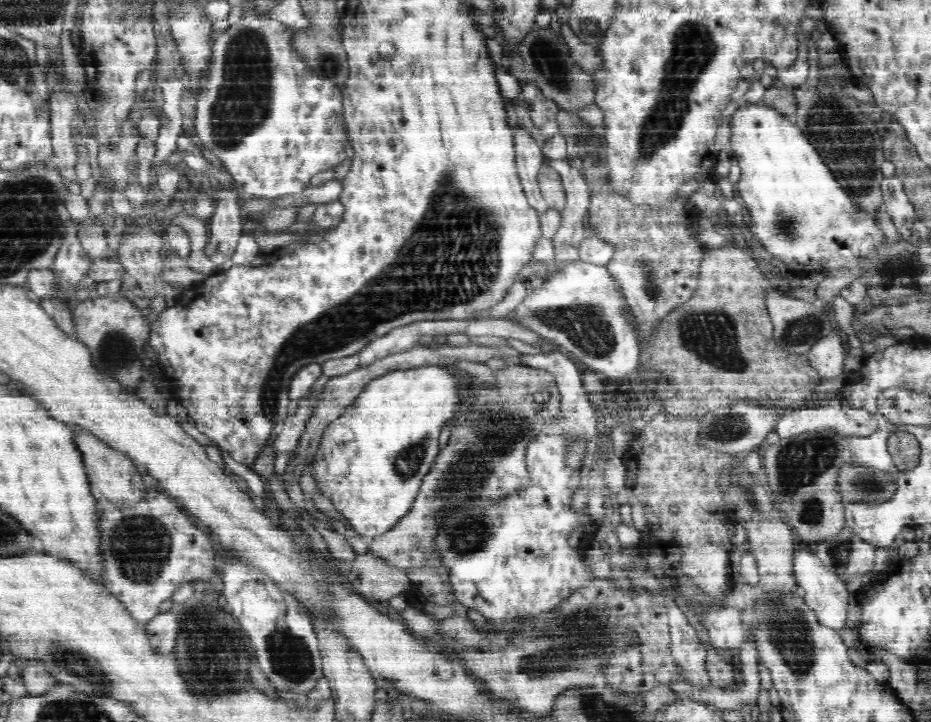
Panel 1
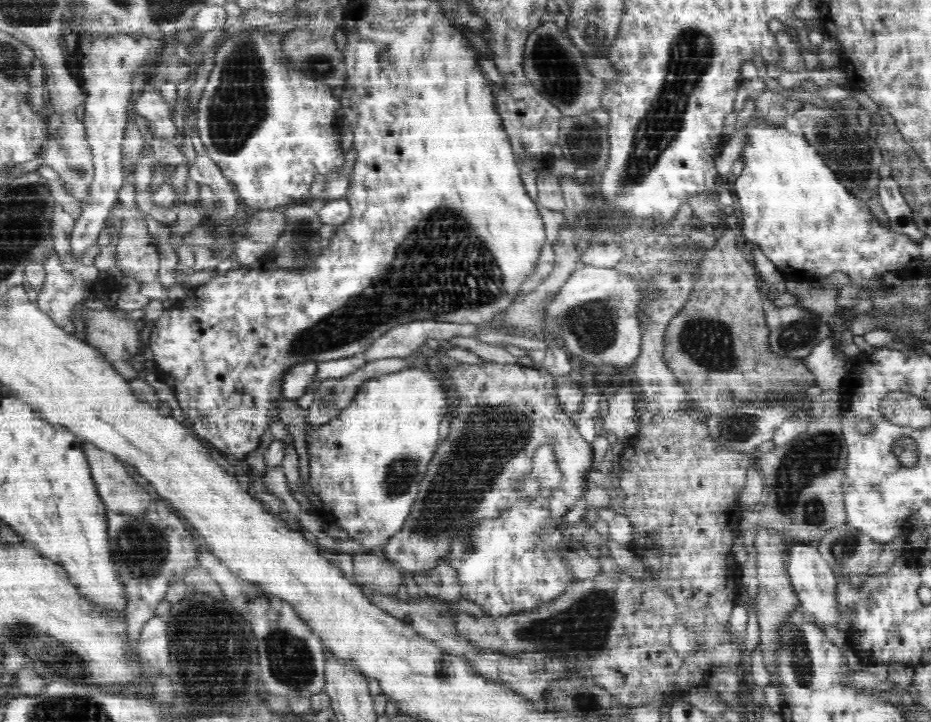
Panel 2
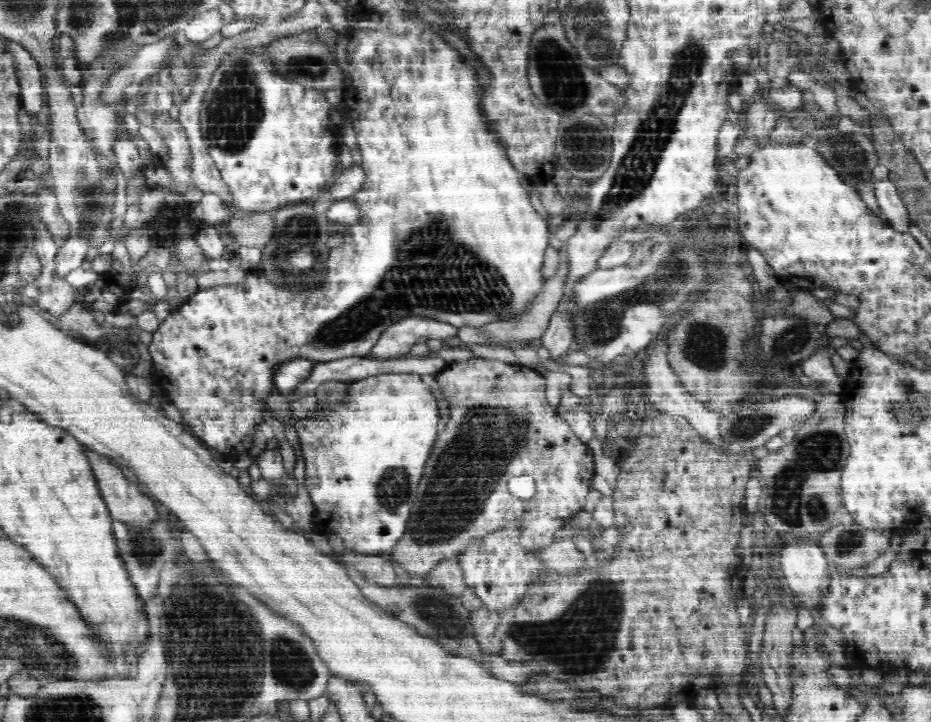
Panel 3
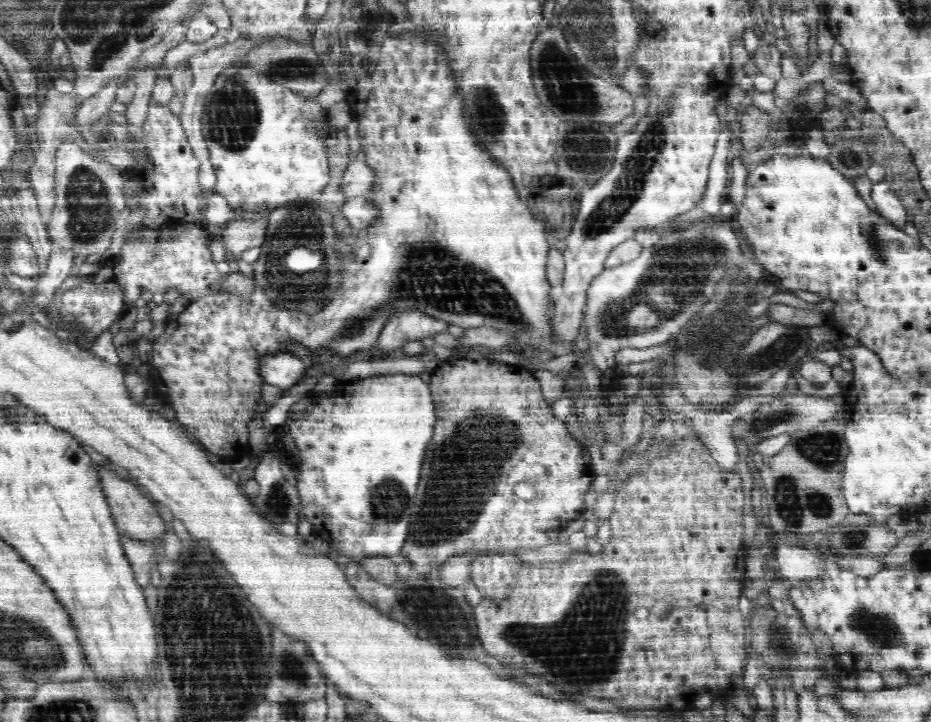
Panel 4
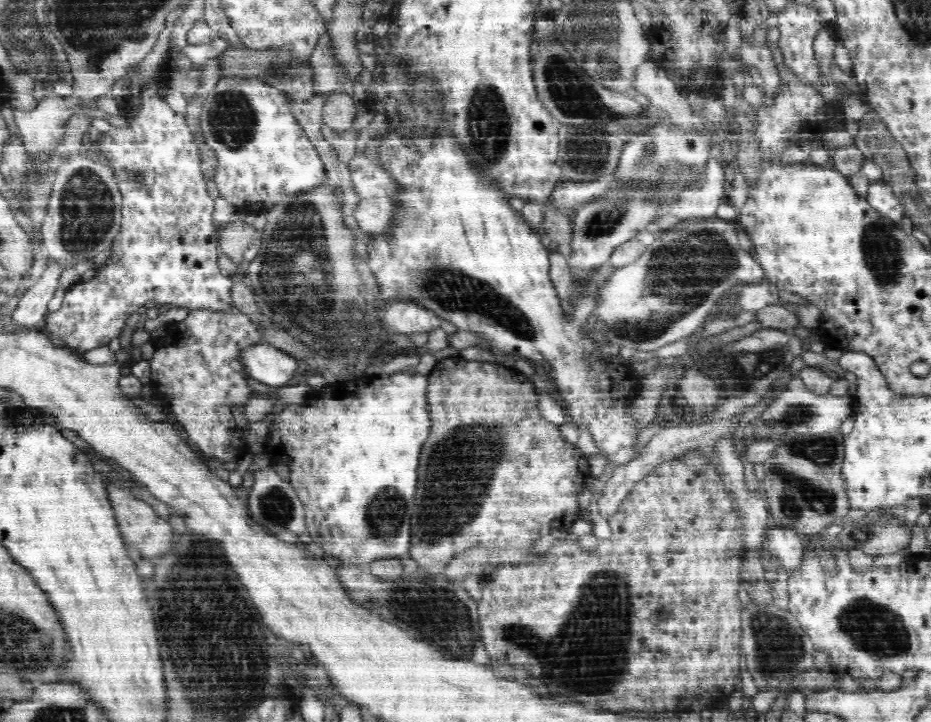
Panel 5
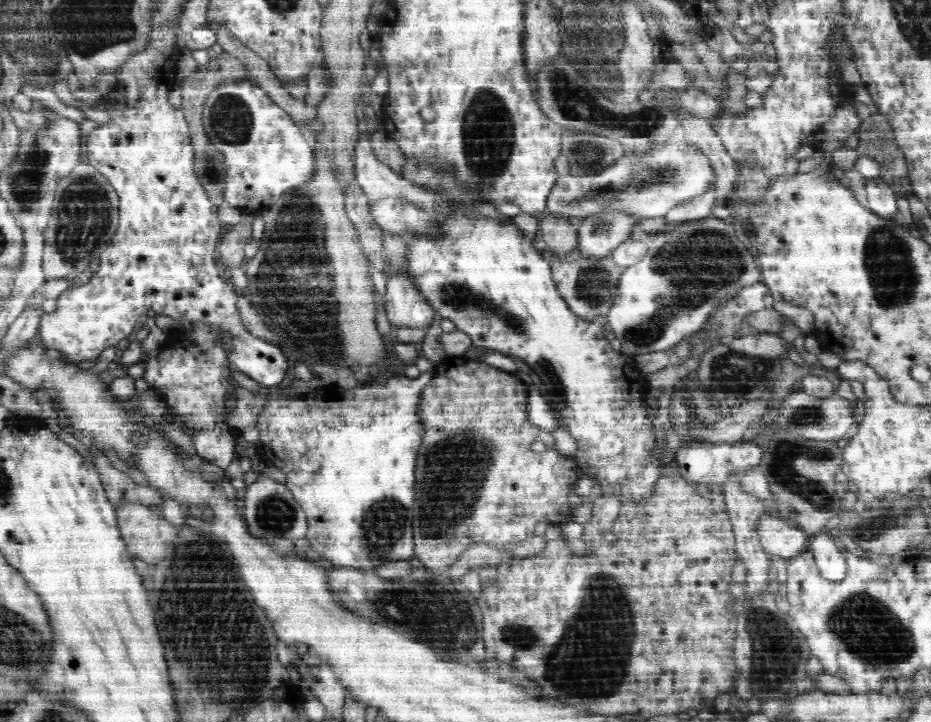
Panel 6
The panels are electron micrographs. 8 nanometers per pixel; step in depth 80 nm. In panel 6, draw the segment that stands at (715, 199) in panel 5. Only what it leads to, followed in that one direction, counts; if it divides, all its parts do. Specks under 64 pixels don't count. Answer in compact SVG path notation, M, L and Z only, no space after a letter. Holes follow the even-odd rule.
M712 180L710 188L704 194L673 207L670 212L665 214L666 222L690 222L690 220L712 217L712 210L716 206L713 191L714 185L715 180Z

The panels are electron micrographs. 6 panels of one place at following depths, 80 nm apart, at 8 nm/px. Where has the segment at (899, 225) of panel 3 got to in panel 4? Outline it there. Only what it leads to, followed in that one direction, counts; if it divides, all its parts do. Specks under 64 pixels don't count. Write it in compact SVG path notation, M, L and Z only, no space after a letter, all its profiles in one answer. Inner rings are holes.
M885 180L873 183L871 190L872 202L876 210L890 219L890 222L896 227L904 228L904 224L909 224L905 206L901 199L891 190L891 186Z

